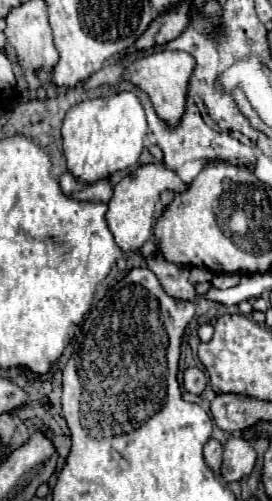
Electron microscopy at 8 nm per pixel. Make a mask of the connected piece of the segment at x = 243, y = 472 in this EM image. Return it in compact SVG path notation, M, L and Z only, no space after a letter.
M230 436L224 444L224 480L240 480L248 476L256 462L256 450L244 436Z

